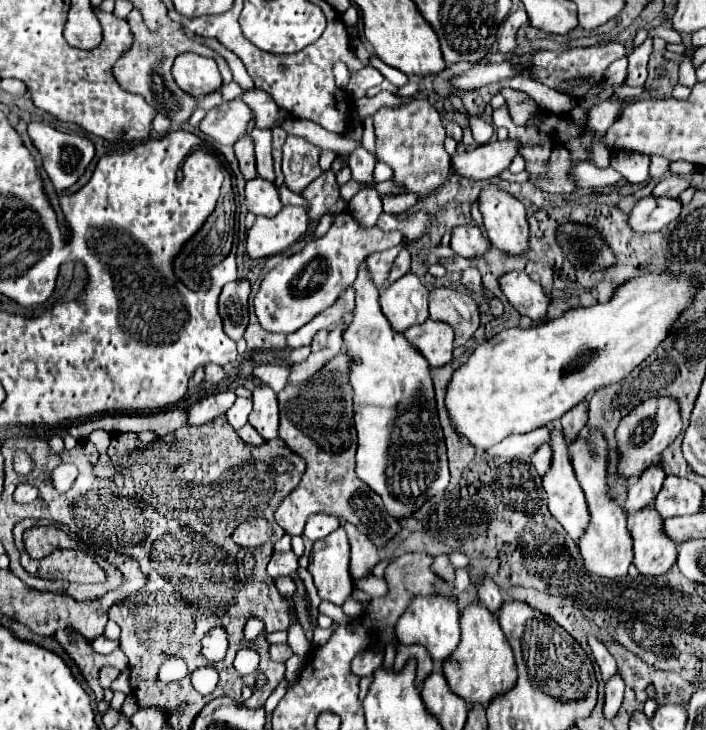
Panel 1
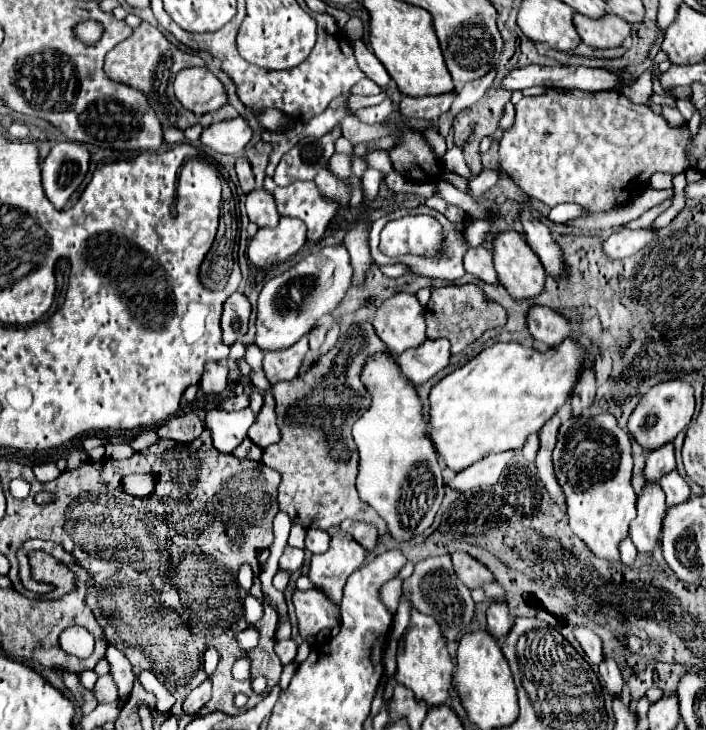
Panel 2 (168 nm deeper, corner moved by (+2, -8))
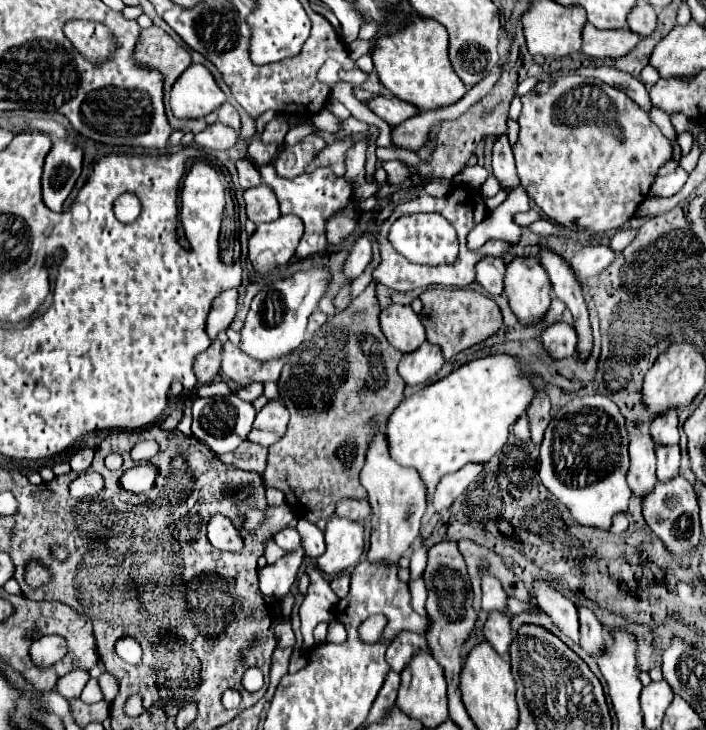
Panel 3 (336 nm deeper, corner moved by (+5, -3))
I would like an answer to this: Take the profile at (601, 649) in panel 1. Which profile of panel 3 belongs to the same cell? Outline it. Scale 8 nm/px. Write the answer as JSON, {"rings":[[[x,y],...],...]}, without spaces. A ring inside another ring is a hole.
{"rings":[[[535,580],[533,582],[533,590],[537,596],[537,604],[541,606],[541,610],[545,610],[551,620],[573,640],[579,642],[579,634],[577,634],[577,608],[571,600],[567,600],[561,592],[557,592],[551,584],[547,584],[545,580]]]}

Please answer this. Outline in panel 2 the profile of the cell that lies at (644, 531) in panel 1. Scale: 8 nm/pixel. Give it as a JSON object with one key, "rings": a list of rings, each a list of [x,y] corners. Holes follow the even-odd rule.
{"rings":[[[644,485],[638,493],[636,507],[638,515],[630,525],[630,539],[636,545],[638,553],[652,553],[654,547],[660,543],[662,521],[668,509],[660,485]]]}

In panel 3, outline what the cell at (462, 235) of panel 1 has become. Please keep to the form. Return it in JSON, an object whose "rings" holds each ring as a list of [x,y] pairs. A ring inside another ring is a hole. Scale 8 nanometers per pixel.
{"rings":[[[483,258],[477,264],[477,282],[485,288],[487,294],[491,296],[503,294],[503,278],[505,278],[503,258]]]}

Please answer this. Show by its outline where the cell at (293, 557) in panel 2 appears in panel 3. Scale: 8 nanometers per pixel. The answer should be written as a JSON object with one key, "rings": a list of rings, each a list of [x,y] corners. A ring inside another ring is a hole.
{"rings":[[[285,528],[285,530],[281,530],[281,532],[275,534],[275,542],[277,542],[283,550],[289,552],[289,550],[299,548],[299,544],[301,544],[301,536],[299,536],[297,528]]]}

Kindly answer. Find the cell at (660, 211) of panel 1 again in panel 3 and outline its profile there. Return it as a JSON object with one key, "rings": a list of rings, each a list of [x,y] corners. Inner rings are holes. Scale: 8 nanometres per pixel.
{"rings":[[[585,246],[583,250],[579,250],[573,260],[569,262],[573,274],[577,276],[579,282],[597,276],[601,270],[605,270],[605,266],[609,266],[609,262],[613,262],[617,254],[609,248],[609,246]]]}

